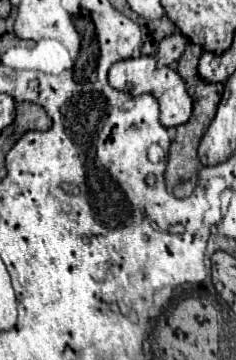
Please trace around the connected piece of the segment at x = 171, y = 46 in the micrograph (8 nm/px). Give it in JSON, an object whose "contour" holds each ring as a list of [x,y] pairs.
{"contour":[[[175,32],[175,34],[167,36],[167,38],[163,38],[159,42],[159,48],[157,48],[157,54],[155,54],[159,68],[173,66],[179,60],[179,56],[183,54],[185,46],[187,46],[187,38],[181,32]]]}

